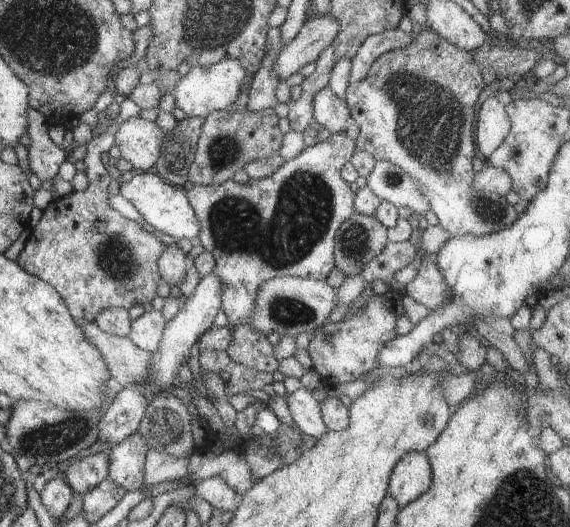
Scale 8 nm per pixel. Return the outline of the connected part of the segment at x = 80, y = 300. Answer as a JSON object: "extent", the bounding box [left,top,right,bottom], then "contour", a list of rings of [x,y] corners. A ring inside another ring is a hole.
{"extent":[16,97,167,326],"contour":[[[126,97],[112,125],[85,145],[83,162],[88,187],[56,198],[43,207],[40,221],[32,227],[30,237],[16,259],[29,274],[56,288],[79,326],[94,322],[107,309],[128,311],[133,305],[144,305],[157,297],[161,279],[158,258],[167,245],[142,225],[110,207],[108,187],[111,177],[102,161],[102,152],[108,152],[115,145],[115,133],[120,124],[138,116],[140,110],[141,107]]]}

